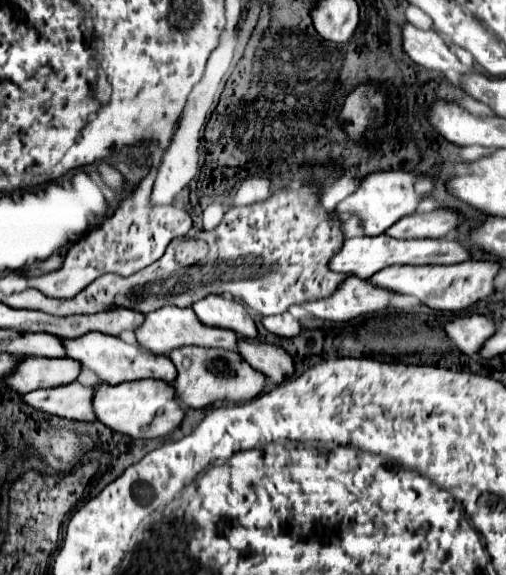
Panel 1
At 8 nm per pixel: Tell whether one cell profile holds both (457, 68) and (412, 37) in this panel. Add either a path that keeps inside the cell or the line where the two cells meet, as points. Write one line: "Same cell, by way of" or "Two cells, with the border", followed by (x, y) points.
Same cell, by way of (445, 65)

